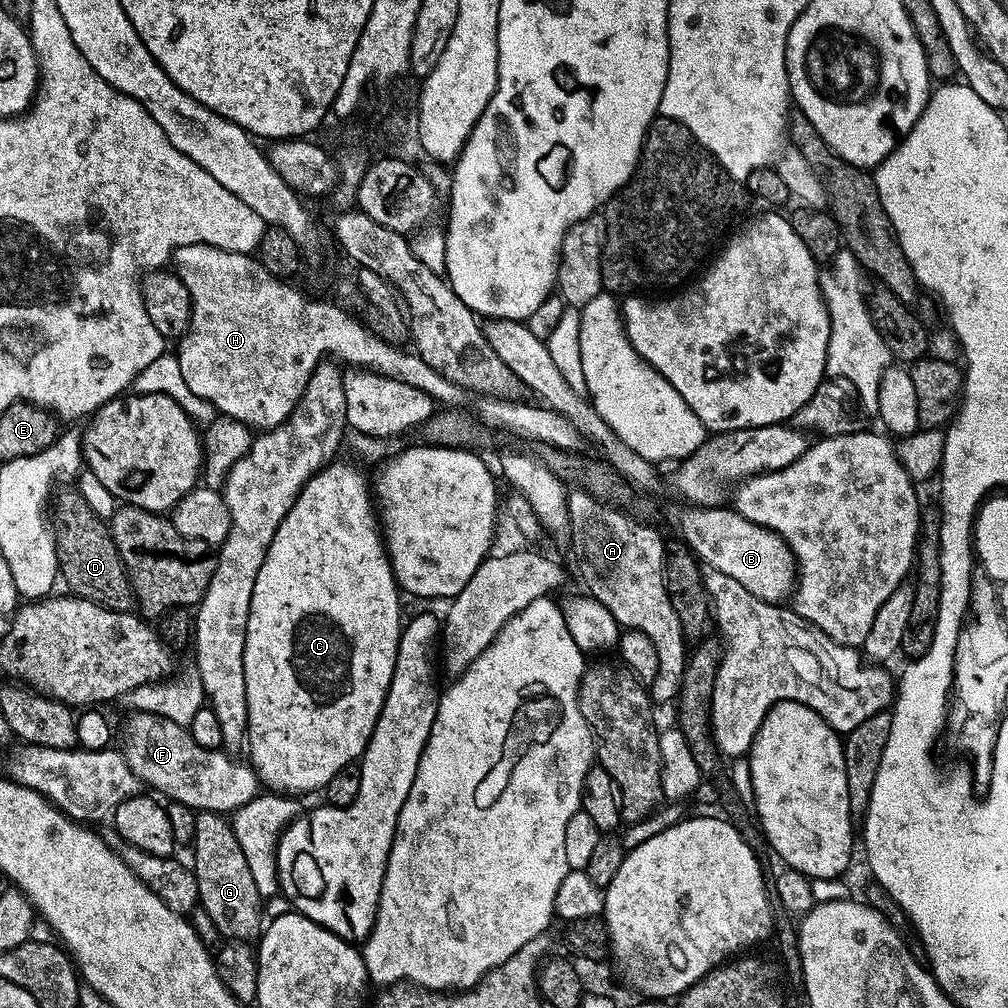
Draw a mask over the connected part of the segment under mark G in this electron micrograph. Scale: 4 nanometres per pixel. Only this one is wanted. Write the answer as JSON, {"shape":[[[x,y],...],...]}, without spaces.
{"shape":[[[197,812],[190,851],[190,867],[196,874],[199,907],[210,914],[221,937],[259,937],[262,931],[262,899],[250,874],[249,863],[235,838],[231,819],[219,812]]]}

